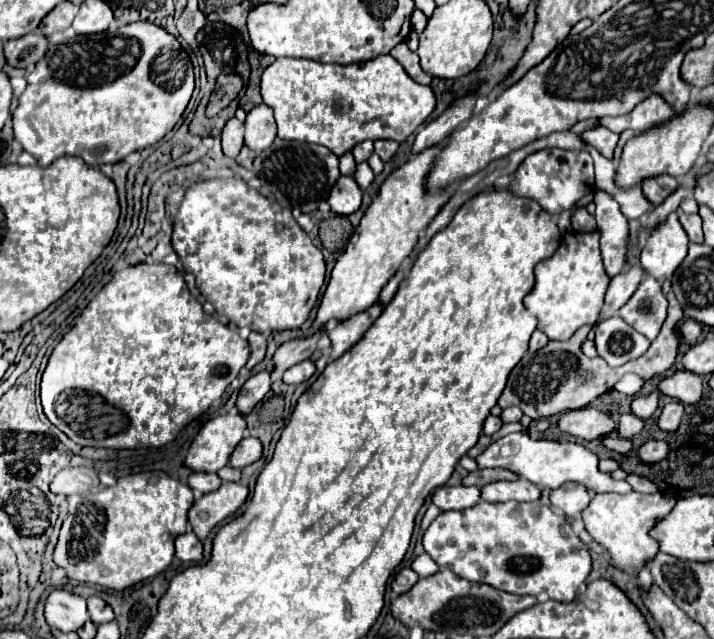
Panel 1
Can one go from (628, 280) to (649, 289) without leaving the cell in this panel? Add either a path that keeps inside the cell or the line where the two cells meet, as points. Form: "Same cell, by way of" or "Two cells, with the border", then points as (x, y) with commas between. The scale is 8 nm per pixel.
Two cells, with the border (618, 314), (619, 309), (635, 294), (638, 286), (647, 276)

